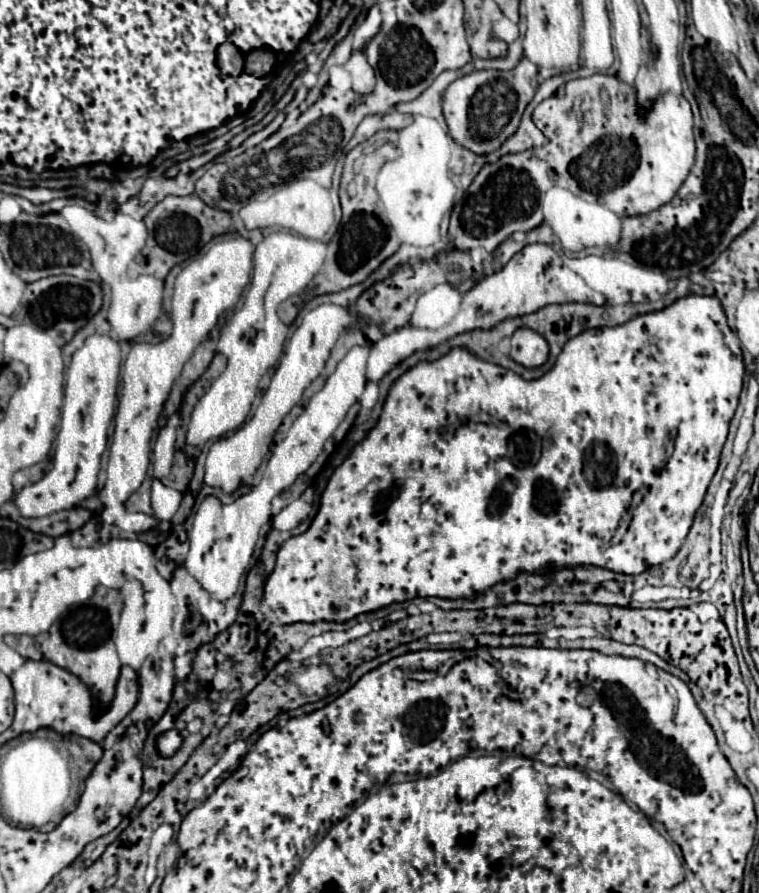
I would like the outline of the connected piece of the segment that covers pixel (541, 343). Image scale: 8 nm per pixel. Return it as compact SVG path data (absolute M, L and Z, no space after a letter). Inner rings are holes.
M521 327L511 335L511 353L517 363L523 367L539 367L547 361L549 345L541 333Z

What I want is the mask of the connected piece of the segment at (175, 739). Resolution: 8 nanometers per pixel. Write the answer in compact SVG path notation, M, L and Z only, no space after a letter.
M177 729L161 733L157 739L157 751L161 757L173 757L181 749L181 745L183 745L183 737L181 731Z

